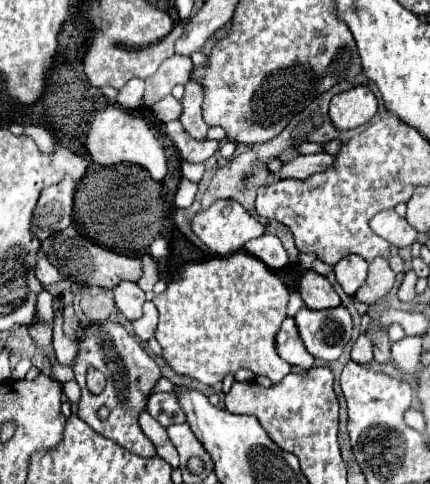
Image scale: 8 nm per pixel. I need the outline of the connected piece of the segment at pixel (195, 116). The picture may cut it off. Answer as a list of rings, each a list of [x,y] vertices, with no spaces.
[[[190,80],[184,86],[184,96],[180,100],[182,104],[182,114],[180,114],[180,122],[184,126],[184,130],[190,134],[190,138],[202,142],[208,136],[208,124],[202,120],[202,100],[204,100],[204,92],[202,92],[202,84],[200,80]]]

